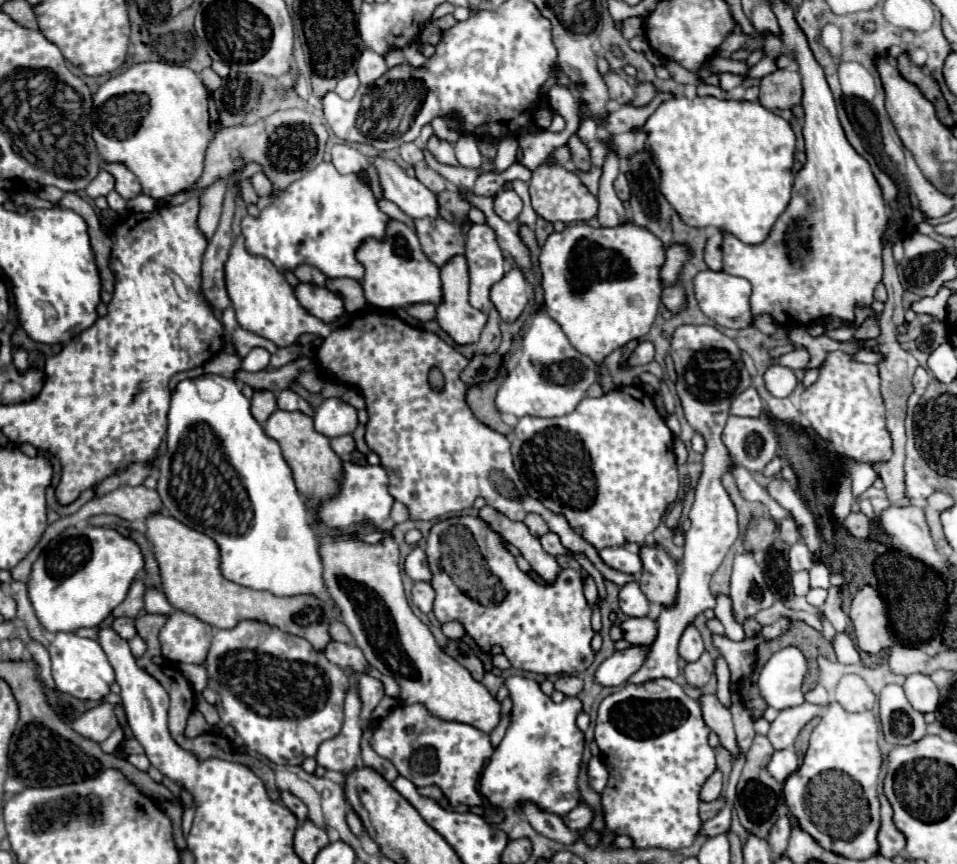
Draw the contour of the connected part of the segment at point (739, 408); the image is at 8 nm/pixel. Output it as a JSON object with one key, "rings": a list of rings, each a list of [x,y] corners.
{"rings":[[[748,387],[746,391],[742,391],[730,407],[730,415],[738,415],[738,417],[760,417],[762,415],[762,399],[756,393],[756,389]]]}

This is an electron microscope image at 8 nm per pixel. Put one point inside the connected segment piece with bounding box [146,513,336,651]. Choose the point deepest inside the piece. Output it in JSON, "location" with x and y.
{"location":[189,562]}

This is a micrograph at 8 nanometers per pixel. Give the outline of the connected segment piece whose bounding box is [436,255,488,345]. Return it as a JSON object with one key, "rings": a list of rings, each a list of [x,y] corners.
{"rings":[[[462,255],[452,257],[442,269],[440,269],[440,279],[442,279],[442,303],[436,307],[436,319],[440,327],[458,343],[458,345],[468,345],[476,343],[480,339],[480,333],[488,321],[488,317],[474,309],[468,303],[468,267],[466,259]]]}

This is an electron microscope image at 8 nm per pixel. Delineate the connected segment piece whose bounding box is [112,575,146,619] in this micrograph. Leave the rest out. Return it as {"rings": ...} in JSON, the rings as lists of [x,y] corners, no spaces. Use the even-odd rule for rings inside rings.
{"rings":[[[140,575],[134,579],[130,591],[128,591],[128,597],[112,611],[114,617],[136,617],[142,609],[144,609],[144,581],[140,579]]]}

